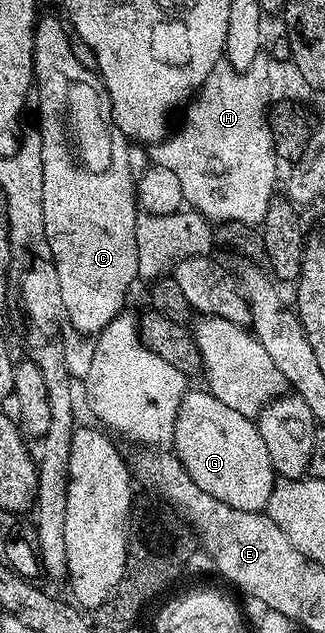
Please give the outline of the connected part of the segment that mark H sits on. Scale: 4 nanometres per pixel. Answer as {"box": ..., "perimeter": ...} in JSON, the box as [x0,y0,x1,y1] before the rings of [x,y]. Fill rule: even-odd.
{"box":[150,65,280,228],"perimeter":[[[216,65],[194,98],[186,104],[187,116],[183,119],[183,128],[176,135],[175,132],[168,134],[163,142],[150,148],[152,164],[168,167],[177,173],[184,204],[216,224],[237,221],[258,228],[271,200],[277,195],[275,178],[279,175],[280,164],[277,162],[273,133],[267,120],[269,100],[272,98],[271,83],[253,74],[240,73],[228,65]]]}

